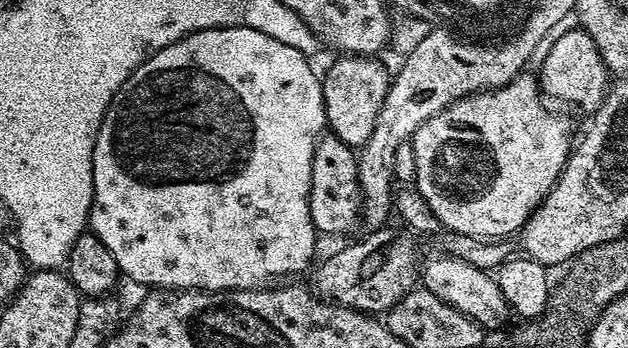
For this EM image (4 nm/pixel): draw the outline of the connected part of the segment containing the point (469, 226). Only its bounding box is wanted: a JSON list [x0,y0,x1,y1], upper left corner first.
[411,72,574,239]

